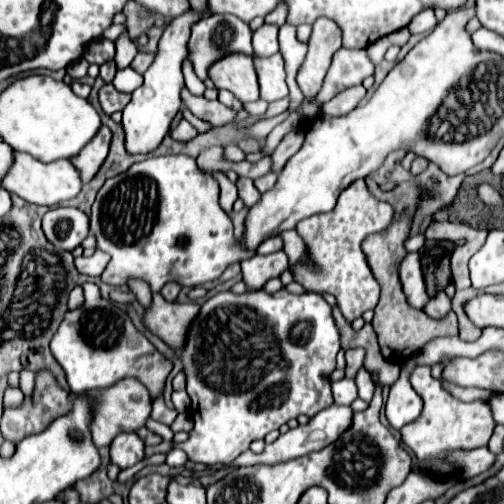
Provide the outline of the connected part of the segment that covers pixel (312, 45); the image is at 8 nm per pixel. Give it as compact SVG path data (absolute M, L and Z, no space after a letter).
M318 18L314 22L312 36L308 40L308 54L296 76L296 82L306 98L314 98L322 88L328 64L334 52L342 46L340 34L340 28L330 18Z

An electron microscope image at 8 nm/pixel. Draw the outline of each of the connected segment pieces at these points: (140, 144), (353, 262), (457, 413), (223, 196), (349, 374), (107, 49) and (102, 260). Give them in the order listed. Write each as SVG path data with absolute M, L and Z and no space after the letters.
M204 8L202 12L196 10L188 10L182 16L174 18L158 44L158 52L156 52L156 60L154 64L144 72L144 84L132 92L132 100L128 102L128 106L122 112L122 128L124 128L124 146L128 154L148 154L152 150L158 148L158 144L162 142L162 138L168 134L170 124L174 120L174 116L178 114L182 100L180 100L180 90L184 88L184 78L182 78L182 60L186 58L188 50L188 38L190 38L190 30L192 26L206 18L212 16L210 8Z
M364 180L352 182L340 194L338 204L334 206L332 212L316 214L312 218L302 220L296 226L300 238L306 242L308 262L320 272L312 272L306 266L296 266L292 268L294 280L300 282L310 292L330 292L336 298L342 316L348 322L354 322L366 310L372 310L378 304L378 296L380 296L380 286L376 284L368 268L368 262L364 260L364 252L360 244L368 234L376 234L388 228L388 224L392 224L392 218L394 218L392 206L376 200L368 192Z
M416 366L410 372L410 384L412 388L422 396L424 400L424 410L422 414L412 422L400 428L402 442L416 454L418 460L424 458L442 458L446 452L452 452L456 448L472 450L486 446L492 430L494 430L494 420L490 406L482 400L476 402L460 402L452 398L440 384L440 380L434 380L430 374L430 366Z
M214 172L214 178L218 180L218 184L220 184L220 206L224 208L224 212L232 212L232 206L234 206L234 202L236 202L236 198L238 198L238 188L236 188L236 184L232 184L222 172Z
M354 348L354 350L346 350L346 378L354 378L358 368L364 364L364 350L362 348Z
M106 38L96 39L87 45L83 57L90 64L97 64L98 66L110 61L115 56L115 42Z
M96 250L92 256L80 256L76 258L76 268L80 274L86 274L86 276L100 276L108 264L110 256L104 254L102 250Z

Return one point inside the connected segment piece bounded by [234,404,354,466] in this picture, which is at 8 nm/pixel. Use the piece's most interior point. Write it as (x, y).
(327, 426)

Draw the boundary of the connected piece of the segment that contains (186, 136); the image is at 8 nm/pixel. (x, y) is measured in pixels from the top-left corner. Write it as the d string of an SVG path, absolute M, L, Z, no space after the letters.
M182 118L180 124L178 124L178 126L174 128L174 132L172 132L172 138L178 140L178 142L188 142L188 140L192 140L196 134L198 134L196 128L194 128L192 124L188 124L188 122Z

